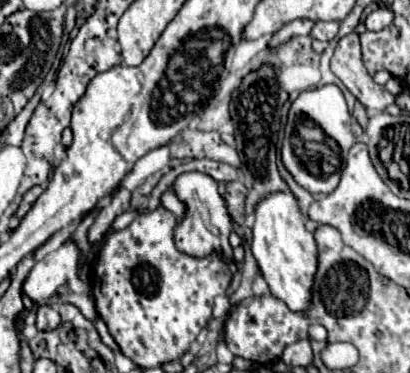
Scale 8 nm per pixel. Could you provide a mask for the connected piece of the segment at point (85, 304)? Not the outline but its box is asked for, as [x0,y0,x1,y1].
[23,243,97,321]

